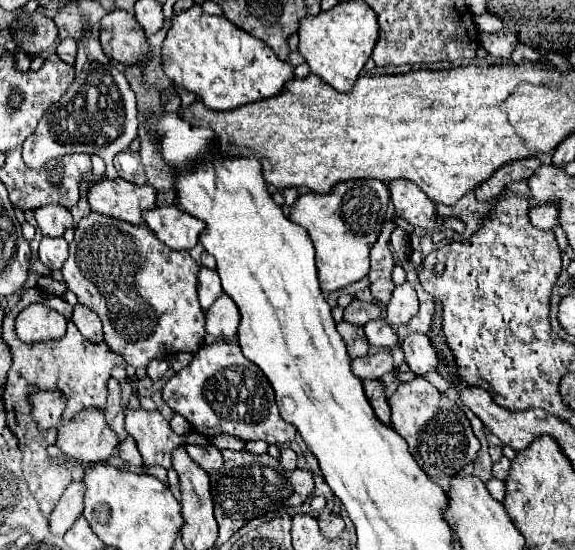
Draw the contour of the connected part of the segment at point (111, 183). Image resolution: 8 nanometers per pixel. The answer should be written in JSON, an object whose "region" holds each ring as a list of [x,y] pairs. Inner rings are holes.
{"region":[[[105,178],[89,188],[87,200],[93,212],[141,226],[145,224],[141,212],[157,206],[157,192],[149,184],[137,186],[121,178]]]}

